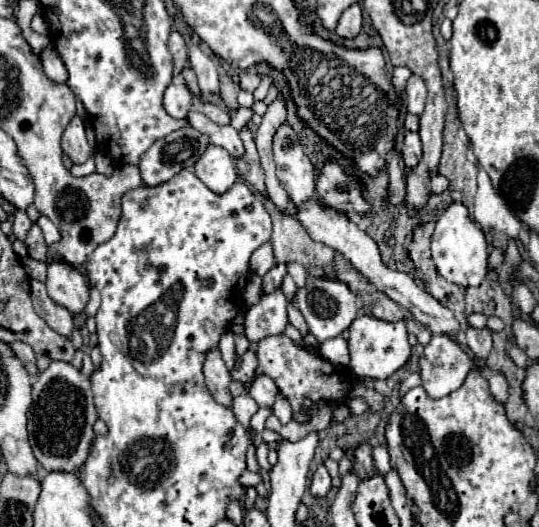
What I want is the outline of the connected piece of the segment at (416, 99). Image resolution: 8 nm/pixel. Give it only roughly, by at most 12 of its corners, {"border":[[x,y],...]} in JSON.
{"border":[[418,75],[406,85],[408,111],[420,115],[426,103],[426,85]]}

